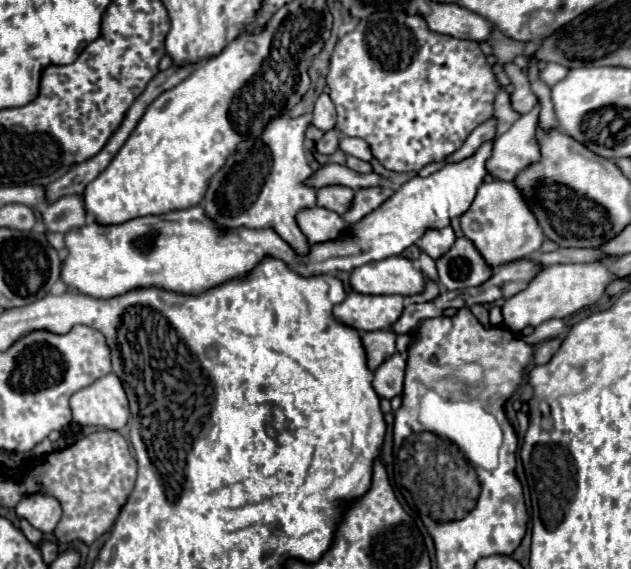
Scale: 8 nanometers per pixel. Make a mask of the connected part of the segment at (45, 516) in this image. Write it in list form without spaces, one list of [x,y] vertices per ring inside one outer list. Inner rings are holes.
[[[34,494],[34,496],[24,496],[18,502],[16,516],[20,520],[28,520],[42,534],[52,534],[62,516],[62,508],[56,498]]]

